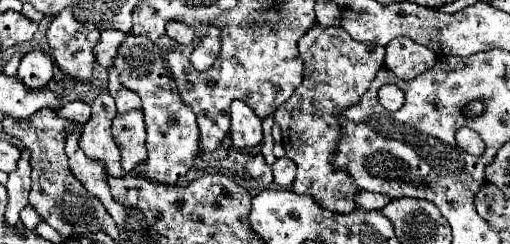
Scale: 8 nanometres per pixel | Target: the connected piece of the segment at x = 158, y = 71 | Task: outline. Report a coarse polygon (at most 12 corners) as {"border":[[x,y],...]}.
{"border":[[127,33],[113,59],[143,101],[149,157],[137,175],[175,185],[199,151],[159,47]]}

